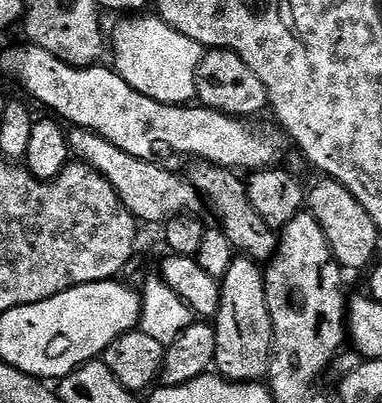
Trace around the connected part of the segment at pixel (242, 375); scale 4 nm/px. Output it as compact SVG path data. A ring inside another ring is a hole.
M234 258L231 269L221 278L221 304L215 320L215 371L232 383L260 383L268 376L269 358L273 352L273 326L267 309L265 272L254 259Z

